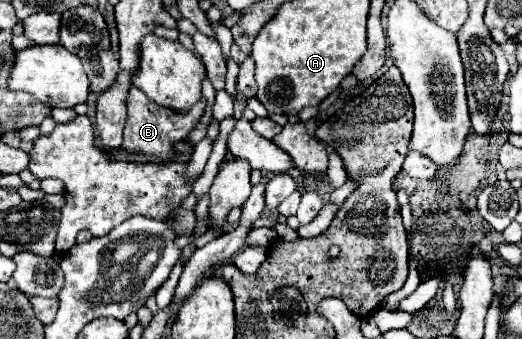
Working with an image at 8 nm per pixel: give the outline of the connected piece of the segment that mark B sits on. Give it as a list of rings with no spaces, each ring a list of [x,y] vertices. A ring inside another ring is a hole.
[[[130,85],[128,99],[126,99],[128,119],[126,119],[122,147],[126,153],[144,153],[150,157],[158,157],[160,161],[170,161],[176,155],[174,145],[184,141],[194,131],[194,127],[200,123],[200,119],[204,115],[204,109],[206,109],[206,97],[200,97],[200,101],[194,107],[180,113],[180,111],[172,111],[168,107],[160,107],[158,103],[148,99],[144,91]]]

